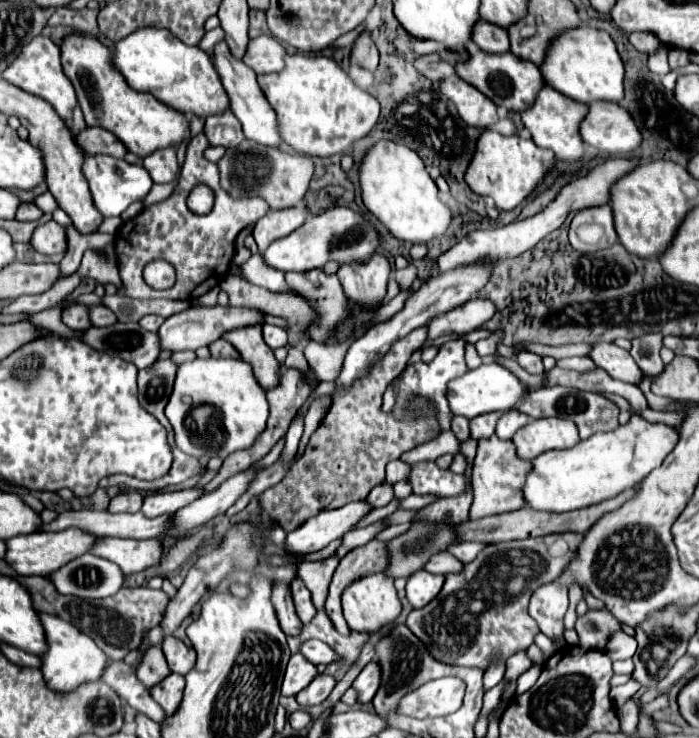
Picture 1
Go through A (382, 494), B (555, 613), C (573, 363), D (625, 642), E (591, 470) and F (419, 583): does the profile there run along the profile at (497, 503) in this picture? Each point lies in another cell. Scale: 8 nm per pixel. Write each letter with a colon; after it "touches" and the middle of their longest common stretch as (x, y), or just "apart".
A: apart
B: apart
C: apart
D: apart
E: touches (523, 483)
F: apart

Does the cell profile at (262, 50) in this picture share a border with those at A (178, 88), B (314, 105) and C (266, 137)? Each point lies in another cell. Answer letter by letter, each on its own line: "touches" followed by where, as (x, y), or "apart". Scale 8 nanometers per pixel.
A: apart
B: touches (278, 71)
C: touches (249, 67)

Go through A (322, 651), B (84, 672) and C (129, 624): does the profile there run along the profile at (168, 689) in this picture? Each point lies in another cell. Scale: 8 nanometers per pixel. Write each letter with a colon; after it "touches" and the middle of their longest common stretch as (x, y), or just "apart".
A: apart
B: apart
C: apart

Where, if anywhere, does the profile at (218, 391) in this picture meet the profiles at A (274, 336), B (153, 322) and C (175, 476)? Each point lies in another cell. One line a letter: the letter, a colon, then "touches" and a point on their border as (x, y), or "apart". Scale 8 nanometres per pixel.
A: apart
B: apart
C: touches (185, 452)

